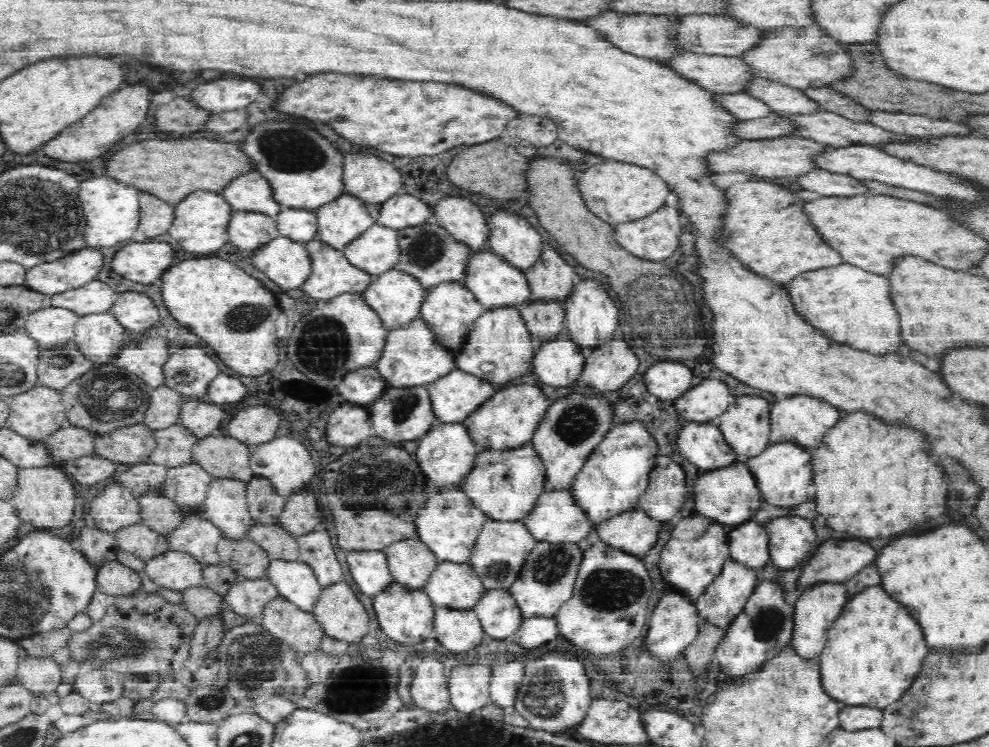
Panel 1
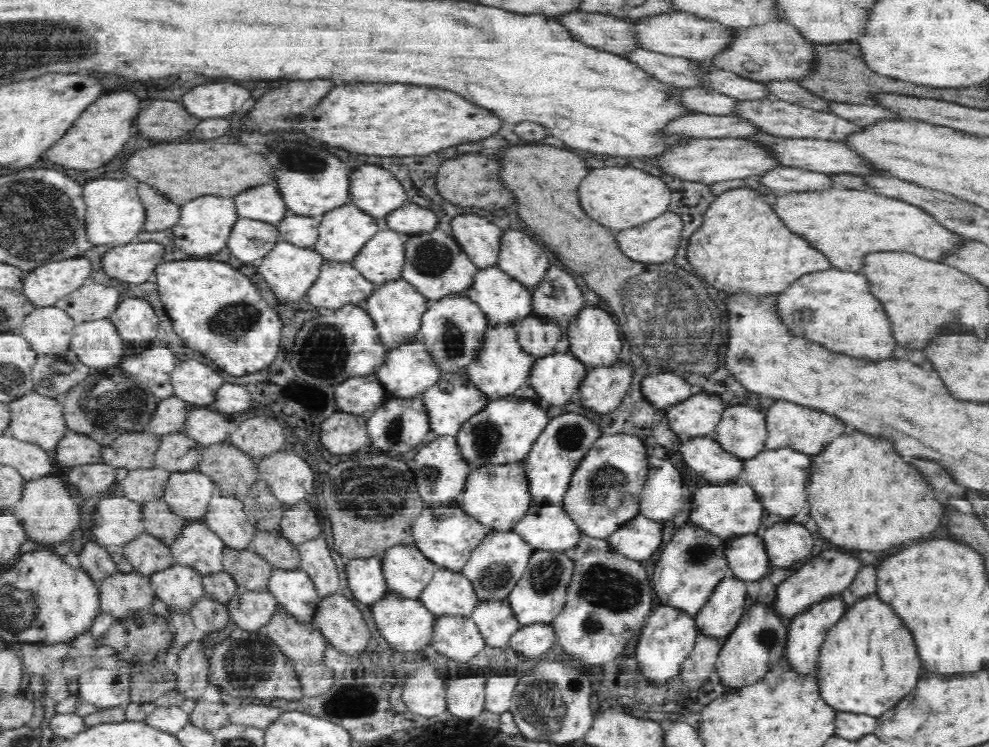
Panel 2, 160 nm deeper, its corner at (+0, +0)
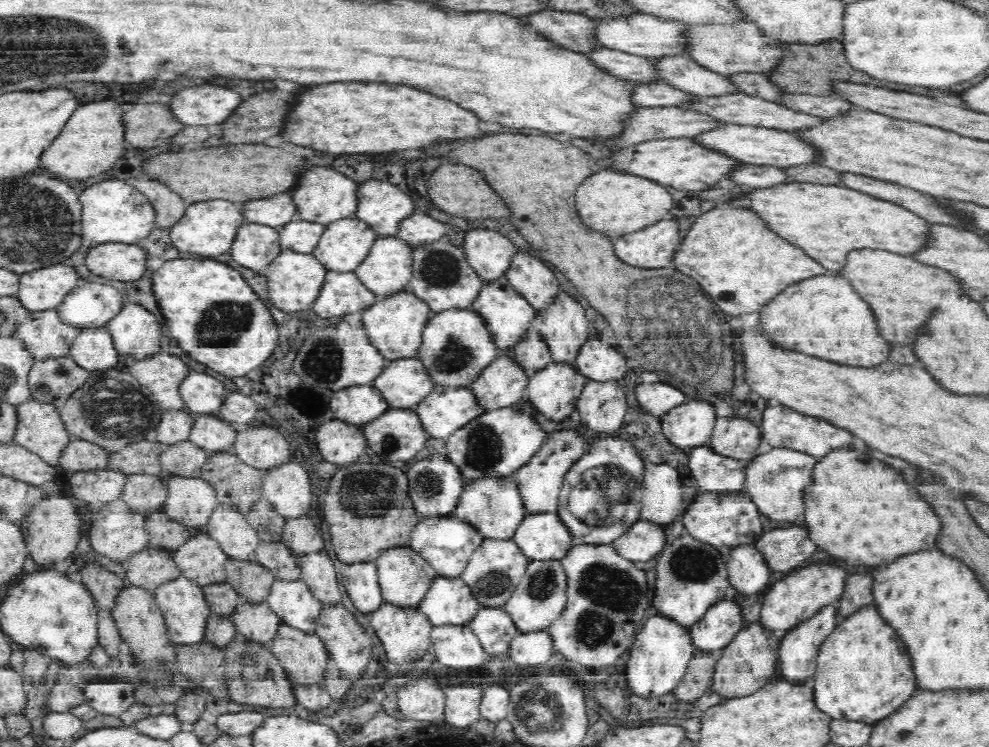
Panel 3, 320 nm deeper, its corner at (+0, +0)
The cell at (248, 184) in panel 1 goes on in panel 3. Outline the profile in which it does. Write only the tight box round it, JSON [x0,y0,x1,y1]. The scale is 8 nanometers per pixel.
[242,194,296,228]

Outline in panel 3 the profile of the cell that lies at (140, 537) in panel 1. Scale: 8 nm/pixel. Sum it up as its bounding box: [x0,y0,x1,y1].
[123,544,182,591]

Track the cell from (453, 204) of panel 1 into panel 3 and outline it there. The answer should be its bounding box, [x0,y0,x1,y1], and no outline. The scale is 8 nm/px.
[460,228,516,281]

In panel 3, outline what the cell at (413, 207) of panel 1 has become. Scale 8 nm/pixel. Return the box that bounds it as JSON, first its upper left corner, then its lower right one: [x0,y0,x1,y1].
[397,212,446,247]

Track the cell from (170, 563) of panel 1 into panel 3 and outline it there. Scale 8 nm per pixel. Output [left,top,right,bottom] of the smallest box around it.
[155,572,212,644]

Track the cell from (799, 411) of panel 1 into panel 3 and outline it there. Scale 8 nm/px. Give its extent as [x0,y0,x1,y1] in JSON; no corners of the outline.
[761,402,852,458]

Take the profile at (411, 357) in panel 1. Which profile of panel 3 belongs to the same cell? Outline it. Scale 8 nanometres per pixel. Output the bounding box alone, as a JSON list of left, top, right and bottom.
[373,355,434,408]

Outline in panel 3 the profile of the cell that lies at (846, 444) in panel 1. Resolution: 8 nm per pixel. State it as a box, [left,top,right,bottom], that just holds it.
[804,446,943,564]

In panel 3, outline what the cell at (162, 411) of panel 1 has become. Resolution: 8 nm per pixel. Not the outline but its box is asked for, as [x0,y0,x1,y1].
[156,408,194,446]

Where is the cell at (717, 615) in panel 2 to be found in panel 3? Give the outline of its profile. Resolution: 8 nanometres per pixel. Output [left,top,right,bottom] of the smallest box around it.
[689,591,745,649]

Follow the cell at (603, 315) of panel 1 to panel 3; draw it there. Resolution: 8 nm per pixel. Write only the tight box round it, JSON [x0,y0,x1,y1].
[575,328,630,381]

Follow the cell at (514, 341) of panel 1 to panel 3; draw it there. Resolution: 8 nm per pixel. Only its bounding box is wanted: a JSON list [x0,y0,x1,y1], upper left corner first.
[470,349,529,410]

